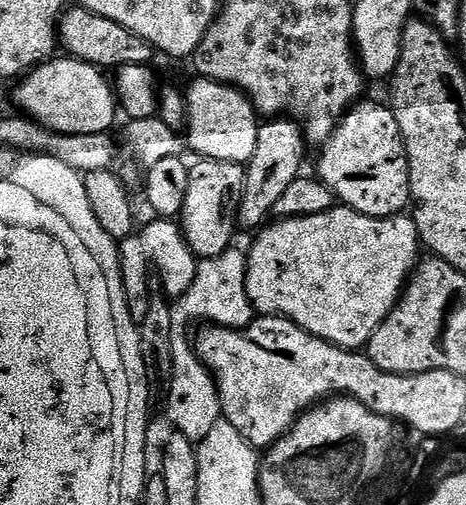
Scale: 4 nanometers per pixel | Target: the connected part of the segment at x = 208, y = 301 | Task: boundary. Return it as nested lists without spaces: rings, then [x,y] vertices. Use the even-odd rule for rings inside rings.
[[[230,247],[219,257],[200,260],[195,280],[186,286],[184,297],[176,299],[171,307],[171,389],[163,408],[165,416],[176,432],[198,443],[211,433],[211,428],[221,418],[221,399],[212,371],[198,357],[187,329],[191,322],[214,326],[239,328],[253,322],[255,312],[246,293],[246,265],[248,258],[243,251]]]

